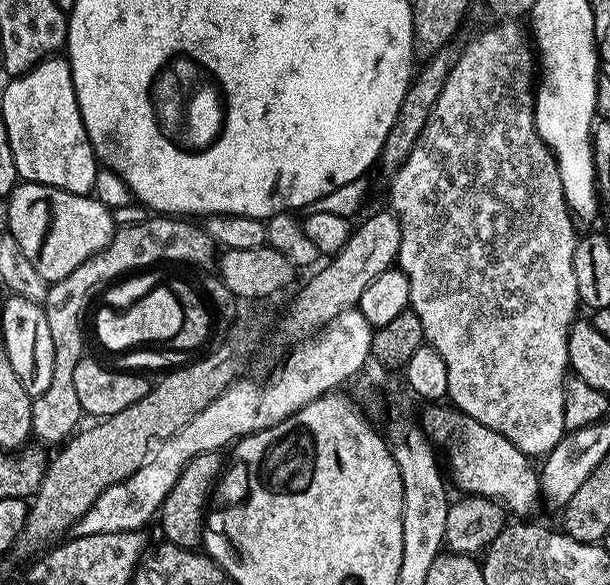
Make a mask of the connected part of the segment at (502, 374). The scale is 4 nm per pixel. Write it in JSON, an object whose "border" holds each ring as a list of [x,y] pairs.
{"border":[[[505,19],[500,23],[493,23],[490,29],[482,31],[478,37],[473,37],[462,48],[457,55],[457,62],[451,67],[451,73],[447,75],[447,83],[443,83],[443,91],[439,91],[439,99],[435,99],[435,107],[431,107],[427,123],[423,127],[423,131],[419,135],[419,139],[415,143],[415,147],[411,147],[411,153],[407,155],[407,159],[398,167],[396,173],[392,174],[389,185],[389,201],[392,212],[396,213],[399,219],[399,231],[401,238],[399,239],[399,251],[397,252],[396,268],[402,269],[407,275],[407,283],[411,287],[411,295],[409,296],[409,308],[415,311],[415,315],[419,315],[419,323],[423,323],[423,335],[425,341],[435,347],[435,351],[439,351],[439,355],[443,355],[443,363],[447,363],[447,387],[449,388],[448,400],[452,402],[461,412],[466,413],[471,419],[475,419],[479,423],[483,423],[483,427],[491,427],[491,431],[499,431],[499,435],[503,435],[507,439],[511,439],[511,443],[515,443],[515,447],[519,447],[519,451],[523,451],[525,456],[530,459],[544,458],[546,453],[550,453],[555,447],[555,443],[559,443],[559,439],[565,436],[567,430],[563,423],[563,399],[565,398],[565,378],[569,369],[569,356],[567,355],[567,339],[569,338],[569,327],[573,324],[577,309],[579,310],[579,302],[577,299],[577,288],[575,287],[575,267],[573,266],[573,256],[575,255],[575,247],[579,240],[579,233],[573,230],[575,219],[567,207],[567,199],[563,195],[563,183],[559,179],[559,167],[557,160],[553,157],[548,147],[543,143],[541,136],[537,134],[535,127],[535,115],[533,114],[533,99],[535,96],[535,53],[531,48],[530,38],[520,29],[520,24],[514,23],[512,20]]]}

